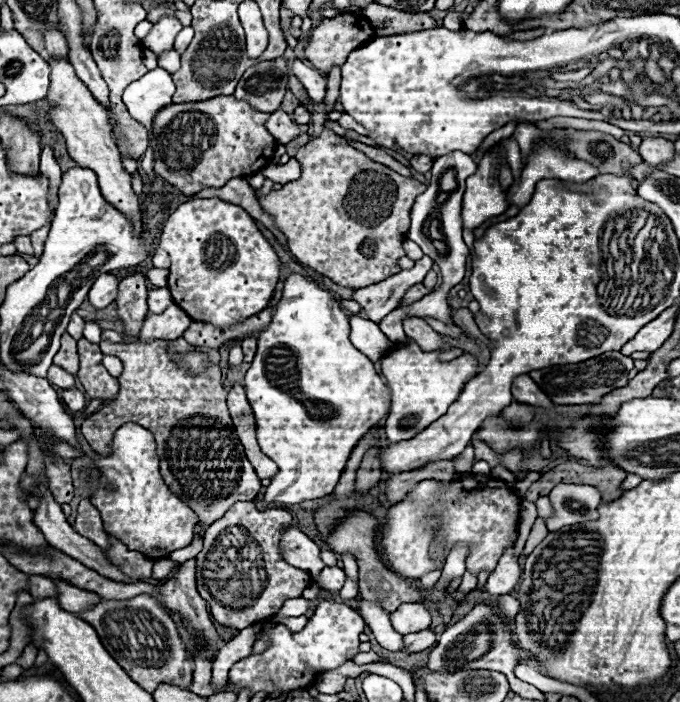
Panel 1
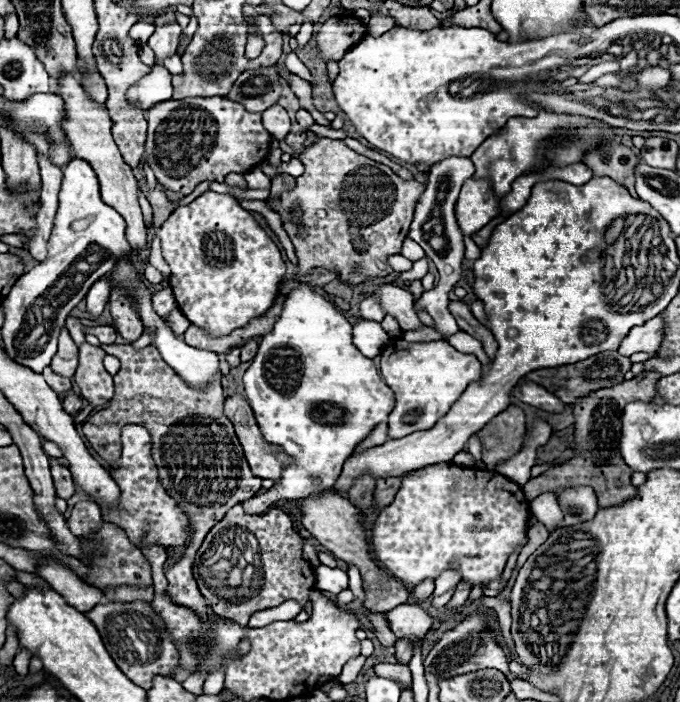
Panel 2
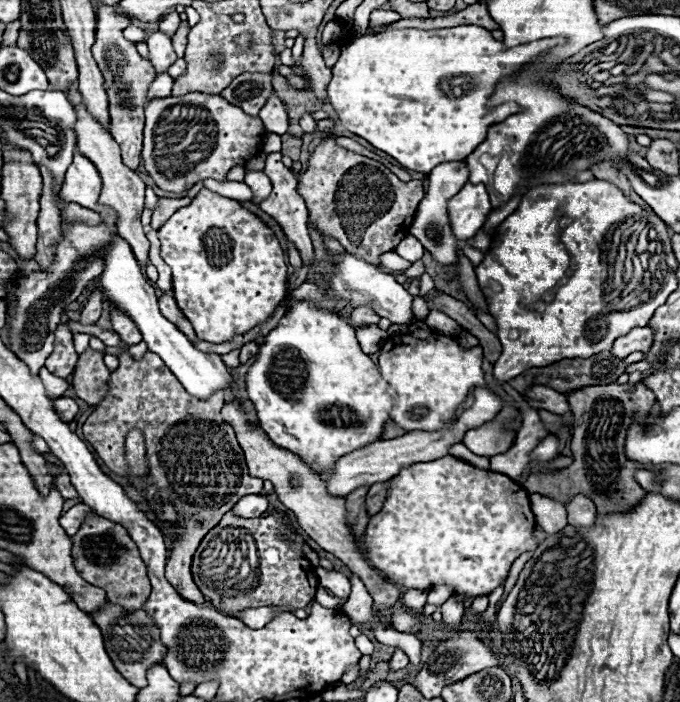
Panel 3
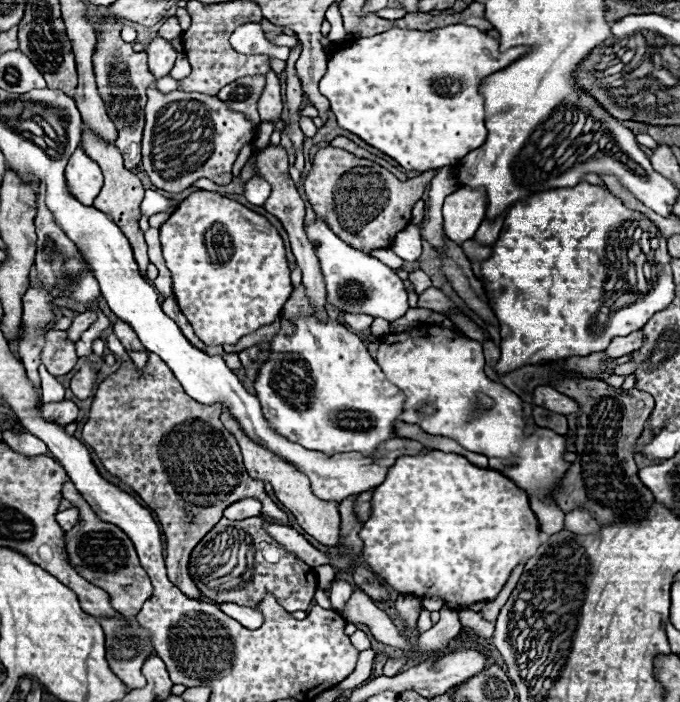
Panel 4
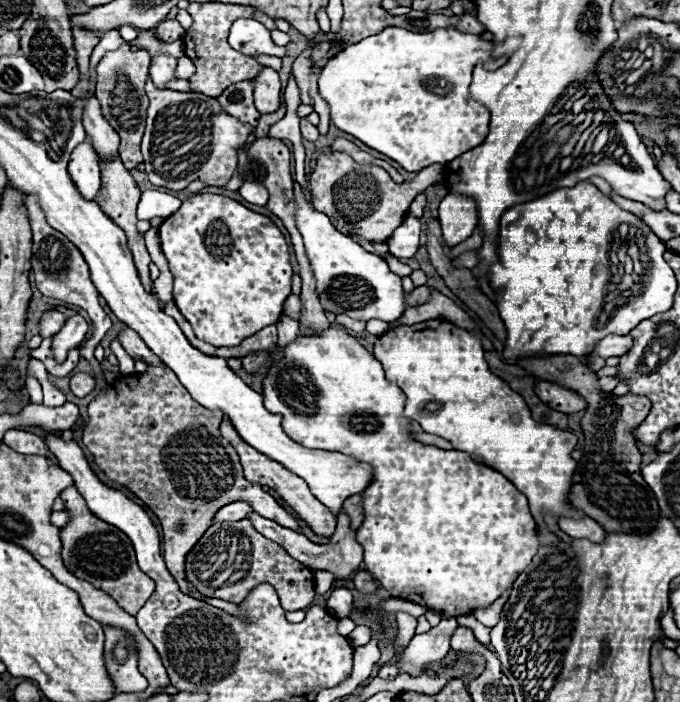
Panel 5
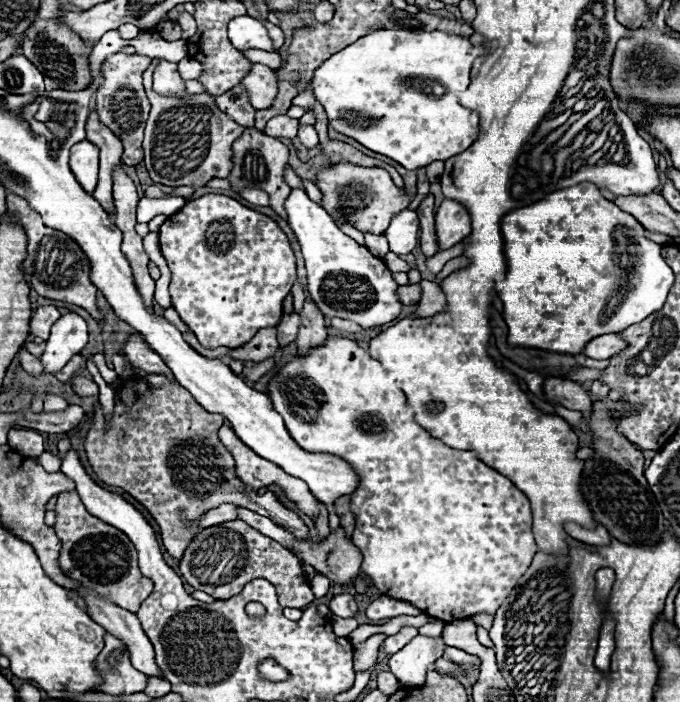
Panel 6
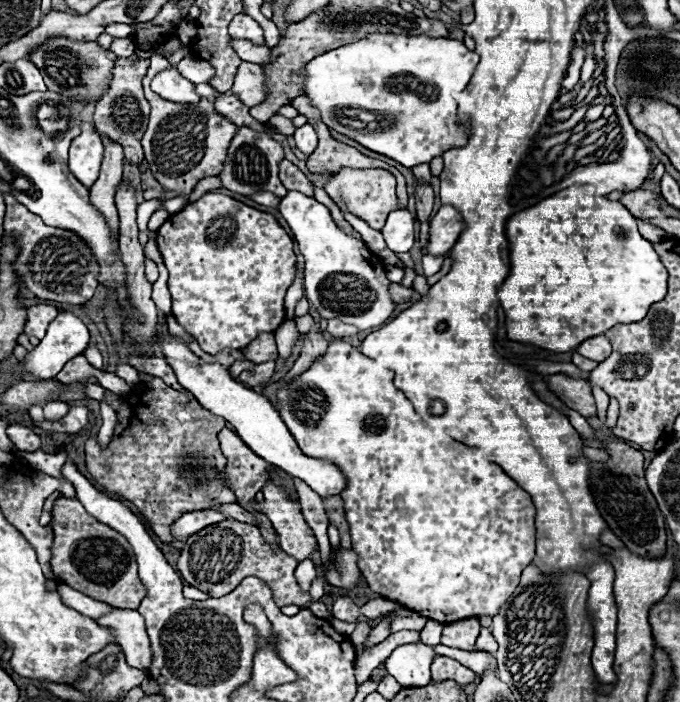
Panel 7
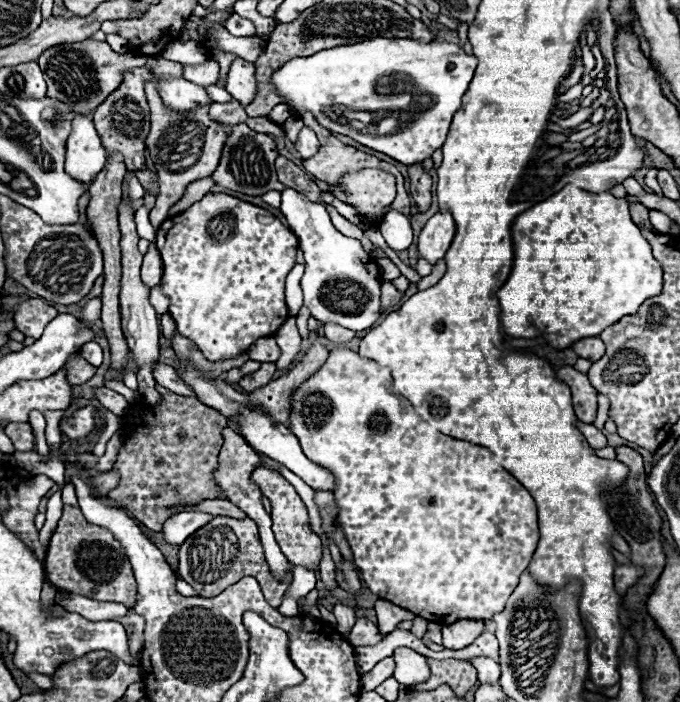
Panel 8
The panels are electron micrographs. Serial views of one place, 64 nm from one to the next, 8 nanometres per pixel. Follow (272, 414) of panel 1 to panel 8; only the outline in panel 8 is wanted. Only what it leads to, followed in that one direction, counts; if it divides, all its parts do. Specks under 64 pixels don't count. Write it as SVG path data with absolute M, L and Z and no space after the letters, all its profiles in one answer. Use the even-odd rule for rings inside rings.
M340 346L334 348L326 360L326 364L314 374L306 384L296 388L292 396L292 412L290 412L290 422L292 422L292 432L302 444L304 454L318 466L328 468L328 472L334 472L334 498L338 506L338 526L342 528L352 552L354 552L354 562L360 578L368 584L368 590L376 594L382 600L388 600L400 608L406 608L414 612L420 618L426 618L428 622L436 622L440 626L454 624L456 620L490 620L494 614L502 612L508 596L514 592L520 574L528 568L530 558L536 550L538 544L538 520L534 516L536 504L530 492L506 470L494 468L490 460L486 460L488 454L486 448L474 446L470 442L462 442L456 438L450 438L446 434L440 434L432 430L410 406L410 402L394 392L392 388L392 376L390 370L384 372L380 364L374 364L372 360L362 360L356 352ZM178 512L170 516L162 526L162 536L168 544L182 544L190 532L196 532L206 524L206 520L212 520L212 514L204 512Z

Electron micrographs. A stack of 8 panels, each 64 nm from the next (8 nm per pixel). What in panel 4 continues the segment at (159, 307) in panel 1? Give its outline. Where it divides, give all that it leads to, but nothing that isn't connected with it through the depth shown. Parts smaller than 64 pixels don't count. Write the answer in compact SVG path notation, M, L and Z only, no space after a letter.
M168 296L164 302L162 302L162 310L182 328L182 332L184 332L184 336L196 346L196 348L206 348L206 344L202 344L196 336L194 336L194 332L192 332L192 326L190 326L190 322L182 316L182 312L180 312L180 308L178 308L178 304L176 304L176 300L174 300L174 296Z

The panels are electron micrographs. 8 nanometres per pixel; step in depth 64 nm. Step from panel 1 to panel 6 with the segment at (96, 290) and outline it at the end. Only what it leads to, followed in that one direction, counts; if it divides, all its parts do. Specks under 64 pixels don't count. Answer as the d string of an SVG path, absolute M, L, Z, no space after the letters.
M62 314L54 322L44 352L38 356L44 374L56 374L74 354L80 354L88 342L88 330L84 318L78 314Z

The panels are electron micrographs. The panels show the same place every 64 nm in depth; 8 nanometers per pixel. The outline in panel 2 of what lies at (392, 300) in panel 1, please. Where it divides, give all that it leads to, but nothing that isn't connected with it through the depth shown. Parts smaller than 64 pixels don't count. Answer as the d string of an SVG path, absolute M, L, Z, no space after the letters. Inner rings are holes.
M422 258L422 260L414 262L412 270L402 272L398 278L400 278L402 282L412 282L412 280L420 280L420 278L422 278L426 272L428 272L428 262L426 262L426 258ZM374 296L362 298L358 314L360 314L362 320L374 320L374 322L380 322L384 318L384 312L380 310L380 304L378 304L378 300Z

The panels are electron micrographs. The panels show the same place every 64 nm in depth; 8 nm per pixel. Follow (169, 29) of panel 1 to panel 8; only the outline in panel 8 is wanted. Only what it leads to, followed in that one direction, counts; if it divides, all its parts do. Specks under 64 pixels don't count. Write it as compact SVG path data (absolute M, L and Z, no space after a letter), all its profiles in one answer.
M170 78L160 80L158 92L162 96L162 102L166 108L174 112L190 112L198 106L210 106L212 100L200 86L184 80L184 78Z

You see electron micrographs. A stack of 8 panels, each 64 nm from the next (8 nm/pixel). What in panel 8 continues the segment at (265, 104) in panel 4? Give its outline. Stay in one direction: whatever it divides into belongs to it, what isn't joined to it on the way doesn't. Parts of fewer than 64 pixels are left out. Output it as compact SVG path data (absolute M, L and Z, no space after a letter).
M236 58L230 64L226 86L224 86L242 106L246 106L250 100L254 100L256 92L256 78L254 78L254 66L242 58Z

